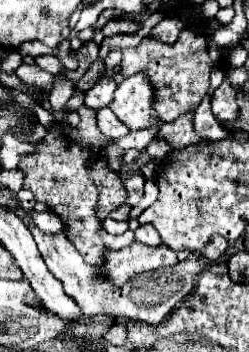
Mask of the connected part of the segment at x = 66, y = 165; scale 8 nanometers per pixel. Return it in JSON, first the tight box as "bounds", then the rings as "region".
{"bounds":[20,106,124,264],"region":[[[80,106],[76,112],[80,116],[80,124],[76,128],[72,128],[72,126],[60,122],[60,124],[48,128],[48,136],[34,144],[36,154],[20,158],[20,168],[26,172],[24,188],[32,188],[38,202],[44,202],[46,206],[50,206],[50,210],[60,214],[64,232],[66,232],[68,240],[74,244],[74,248],[82,254],[82,258],[88,264],[98,264],[98,260],[102,260],[102,252],[106,252],[106,248],[98,236],[102,222],[96,218],[96,212],[94,212],[94,206],[98,202],[98,188],[94,188],[94,182],[88,176],[86,164],[98,156],[108,156],[110,168],[116,170],[118,160],[124,154],[124,150],[112,148],[112,150],[105,151],[103,149],[106,142],[112,142],[112,140],[108,140],[98,130],[94,110]]]}

